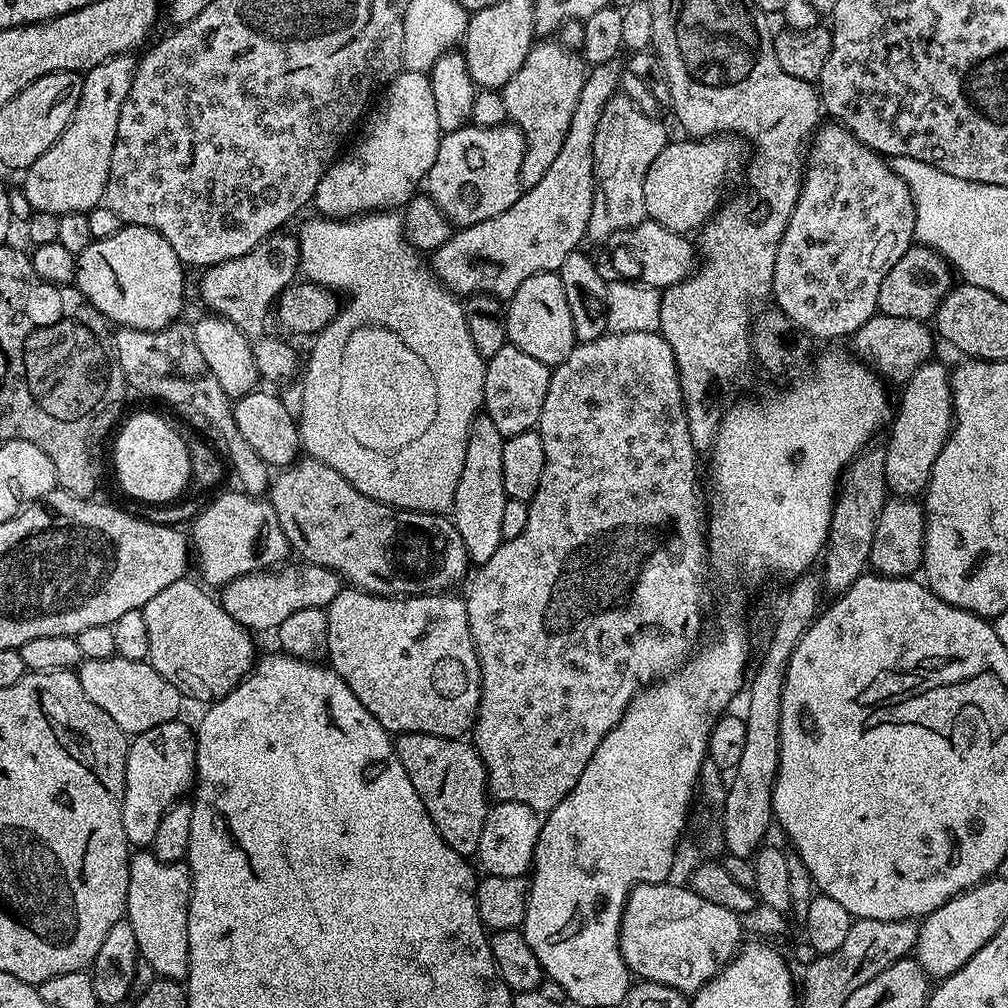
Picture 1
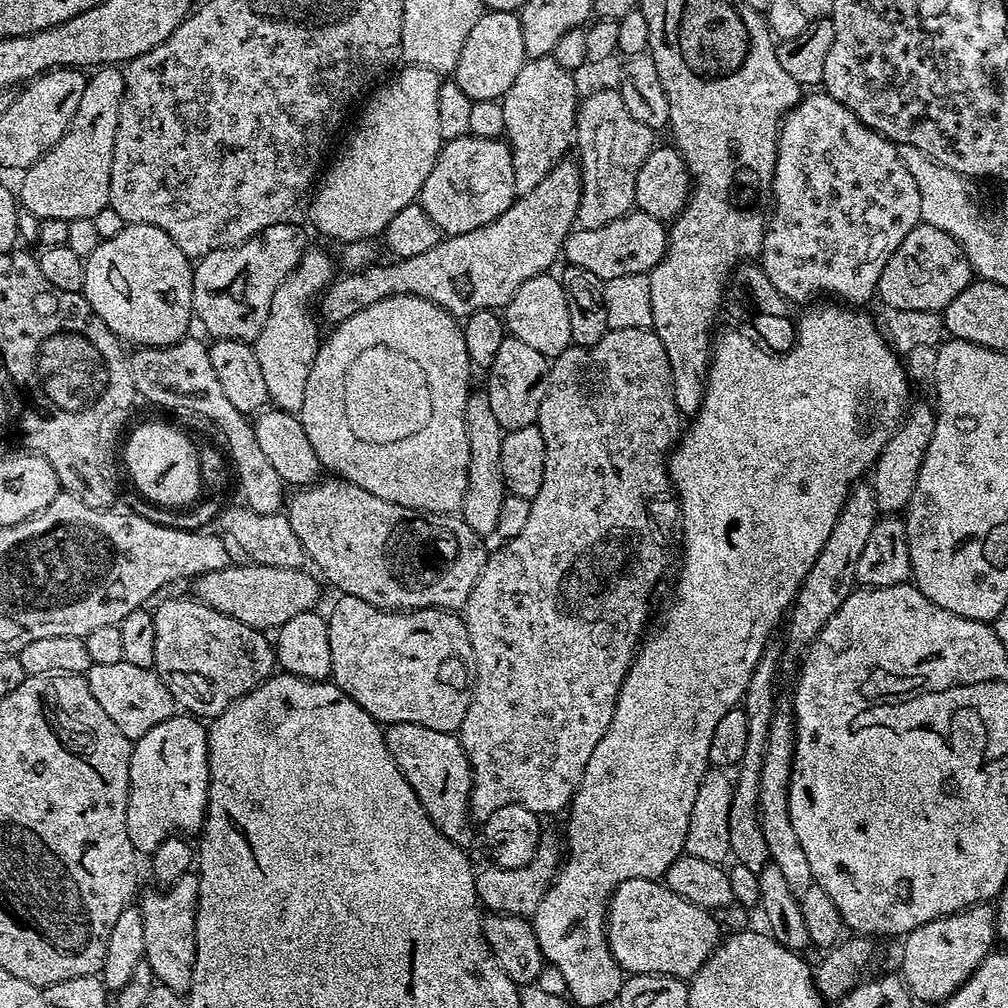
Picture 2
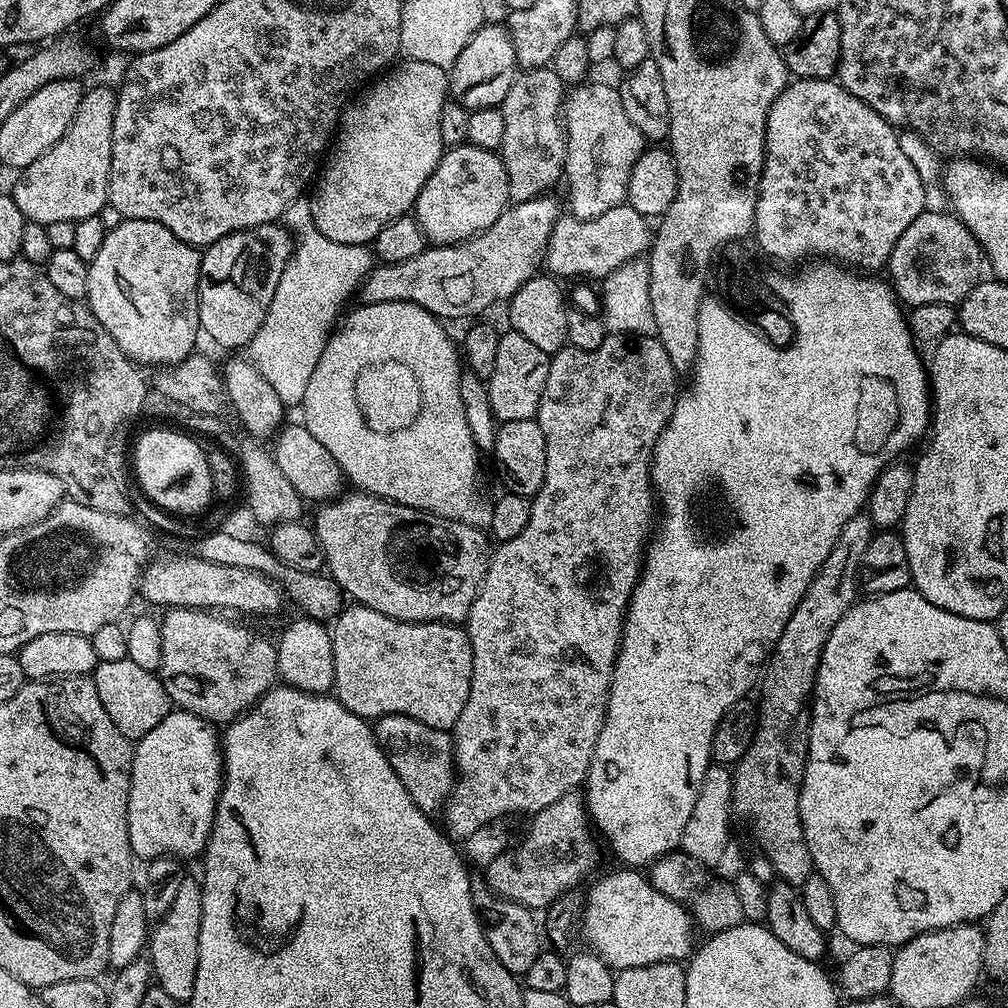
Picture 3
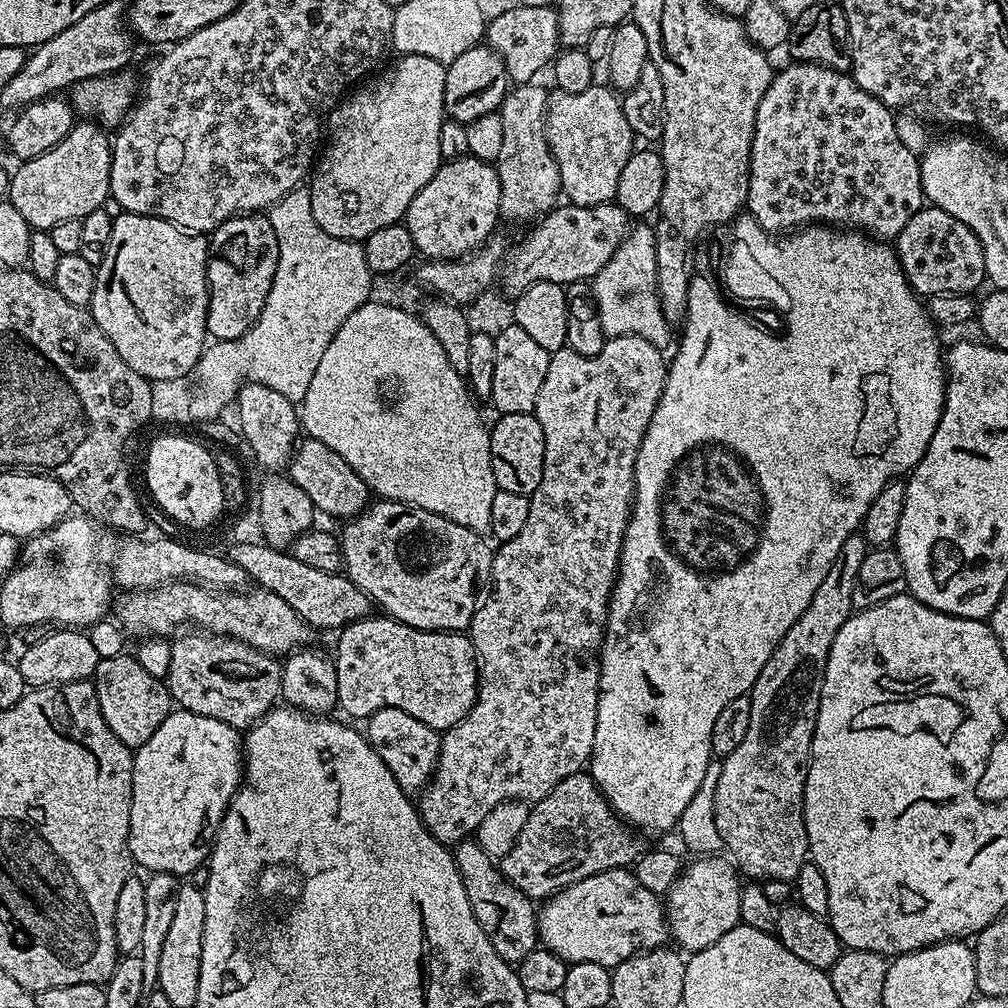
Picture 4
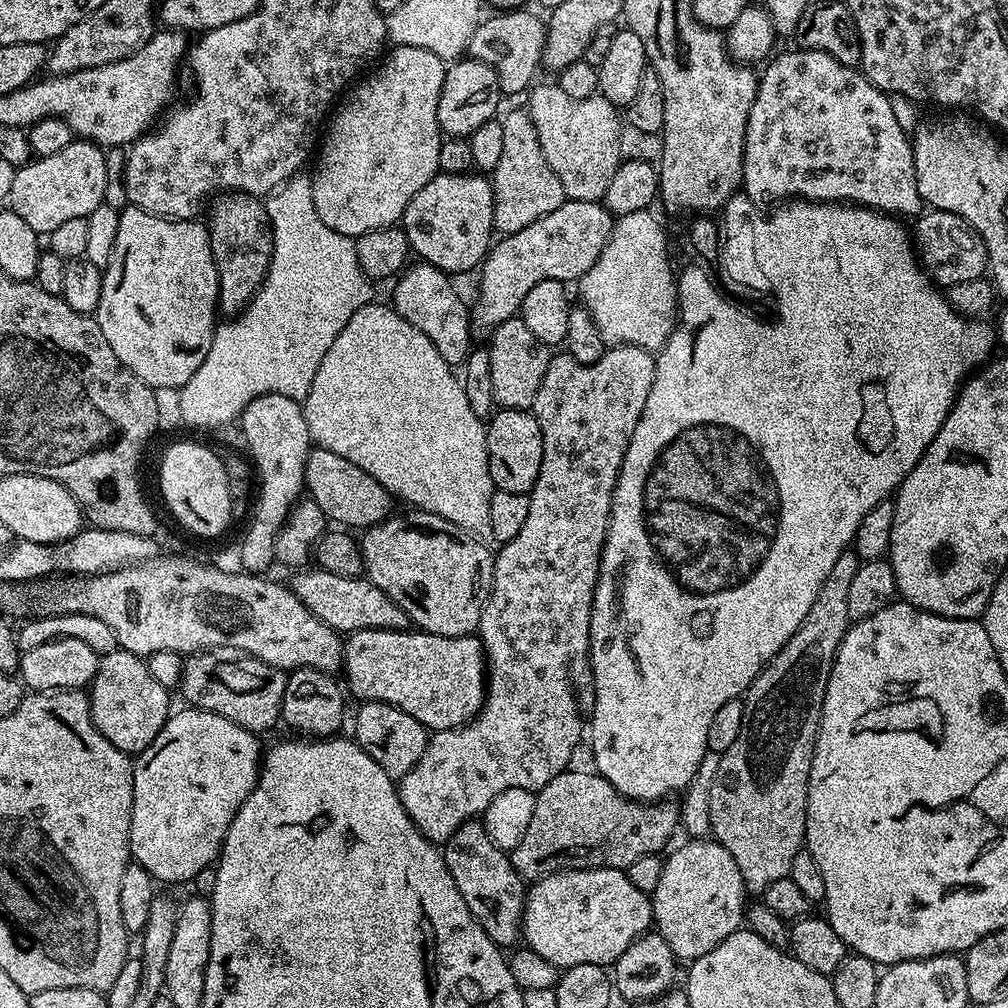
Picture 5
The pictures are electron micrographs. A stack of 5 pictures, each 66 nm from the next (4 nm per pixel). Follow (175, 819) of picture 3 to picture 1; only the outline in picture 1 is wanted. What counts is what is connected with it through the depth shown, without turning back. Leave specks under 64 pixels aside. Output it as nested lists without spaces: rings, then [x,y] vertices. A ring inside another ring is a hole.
[[[177,718],[170,722],[162,722],[162,726],[154,726],[154,730],[146,730],[140,736],[135,737],[128,745],[128,757],[126,758],[126,791],[124,792],[124,809],[122,810],[122,826],[126,830],[126,838],[129,845],[132,846],[148,846],[151,845],[154,834],[158,831],[158,822],[162,818],[162,814],[168,811],[173,804],[181,799],[180,796],[184,791],[193,787],[196,778],[196,738],[191,727],[187,728],[183,724],[183,719]]]

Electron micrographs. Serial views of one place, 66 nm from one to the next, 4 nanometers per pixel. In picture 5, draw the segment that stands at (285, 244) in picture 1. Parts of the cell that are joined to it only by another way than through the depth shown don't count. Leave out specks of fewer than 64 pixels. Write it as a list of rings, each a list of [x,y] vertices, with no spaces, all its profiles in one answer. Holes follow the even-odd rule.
[[[246,192],[217,195],[211,204],[207,209],[206,227],[220,283],[218,308],[223,315],[225,312],[225,317],[235,318],[251,302],[267,276],[272,261],[272,223],[265,201]]]

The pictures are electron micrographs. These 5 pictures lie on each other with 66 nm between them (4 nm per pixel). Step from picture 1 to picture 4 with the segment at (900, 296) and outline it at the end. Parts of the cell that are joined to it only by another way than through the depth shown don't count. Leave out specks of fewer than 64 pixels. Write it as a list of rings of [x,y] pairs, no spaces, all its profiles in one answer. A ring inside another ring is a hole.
[[[933,206],[921,208],[918,214],[910,218],[910,222],[906,222],[900,235],[895,237],[894,247],[896,257],[900,259],[900,268],[905,278],[908,279],[908,284],[921,298],[941,296],[947,292],[972,294],[975,293],[974,290],[980,283],[985,283],[986,264],[983,262],[983,250],[979,238],[971,232],[970,226],[963,225],[962,222],[951,217],[946,210]]]

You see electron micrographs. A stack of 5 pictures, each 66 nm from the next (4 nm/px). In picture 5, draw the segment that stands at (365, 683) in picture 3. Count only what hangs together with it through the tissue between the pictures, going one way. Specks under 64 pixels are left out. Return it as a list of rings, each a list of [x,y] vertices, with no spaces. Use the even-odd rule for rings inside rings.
[[[358,630],[351,633],[344,640],[344,663],[342,665],[343,675],[348,675],[348,684],[346,688],[349,693],[352,692],[356,696],[360,696],[361,701],[380,700],[384,704],[392,704],[395,708],[406,710],[406,714],[410,714],[410,718],[418,718],[418,722],[422,722],[425,728],[429,730],[439,730],[442,728],[458,728],[462,724],[476,717],[480,713],[480,707],[484,704],[486,695],[486,661],[484,659],[484,646],[480,643],[475,635],[471,636],[439,636],[438,634],[430,634],[419,630]]]

